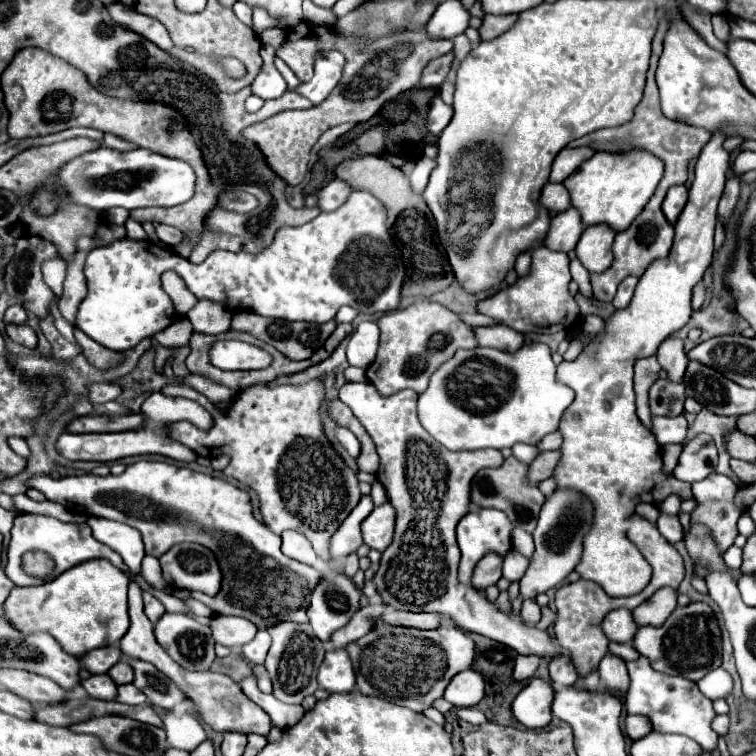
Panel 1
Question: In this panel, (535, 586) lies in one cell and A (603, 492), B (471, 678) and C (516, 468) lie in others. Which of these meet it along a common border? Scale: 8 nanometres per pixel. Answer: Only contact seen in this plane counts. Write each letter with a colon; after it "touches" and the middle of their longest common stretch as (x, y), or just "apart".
A: touches (591, 518)
B: apart
C: touches (539, 515)

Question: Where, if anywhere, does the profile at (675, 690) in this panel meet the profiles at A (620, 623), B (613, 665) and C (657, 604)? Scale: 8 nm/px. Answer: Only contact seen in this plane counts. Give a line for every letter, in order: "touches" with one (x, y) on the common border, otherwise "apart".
A: apart
B: touches (629, 680)
C: apart

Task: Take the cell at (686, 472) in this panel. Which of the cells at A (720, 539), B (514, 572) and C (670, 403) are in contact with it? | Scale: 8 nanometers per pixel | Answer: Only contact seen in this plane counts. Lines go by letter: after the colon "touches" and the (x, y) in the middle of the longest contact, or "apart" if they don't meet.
A: touches (704, 478)
B: apart
C: apart

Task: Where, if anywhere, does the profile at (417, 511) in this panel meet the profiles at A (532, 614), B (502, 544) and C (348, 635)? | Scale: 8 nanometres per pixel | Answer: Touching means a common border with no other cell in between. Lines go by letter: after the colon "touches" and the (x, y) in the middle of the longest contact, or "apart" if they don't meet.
A: touches (524, 622)
B: touches (459, 549)
C: touches (384, 603)

